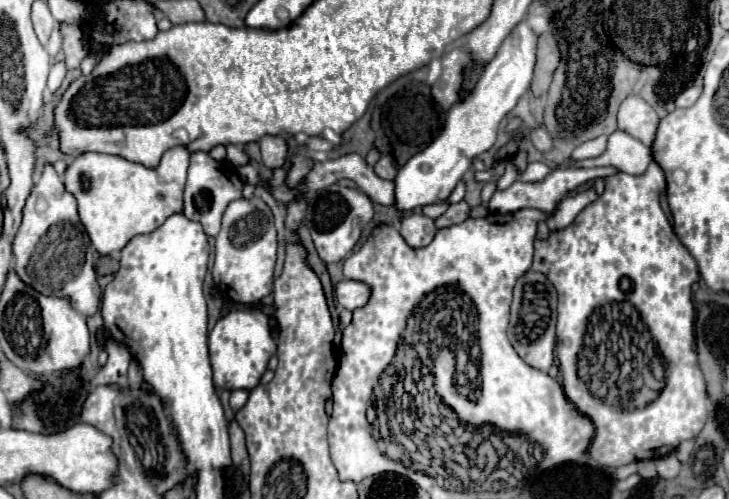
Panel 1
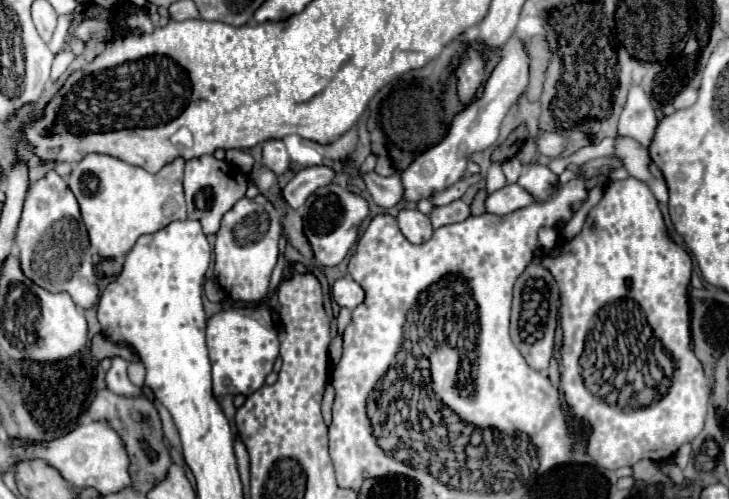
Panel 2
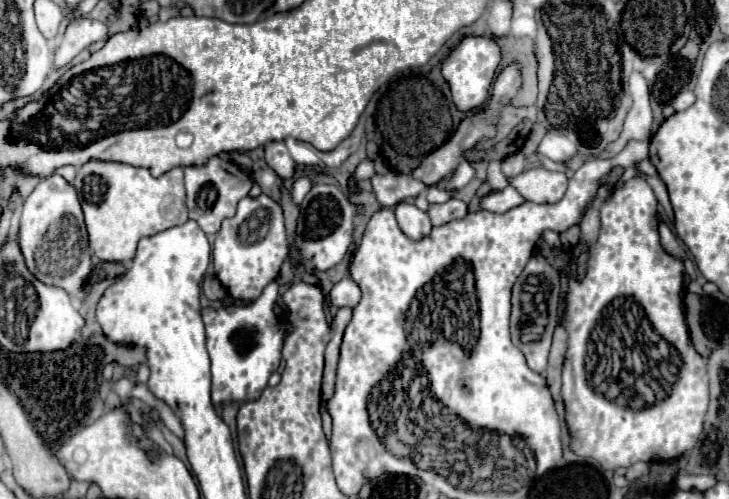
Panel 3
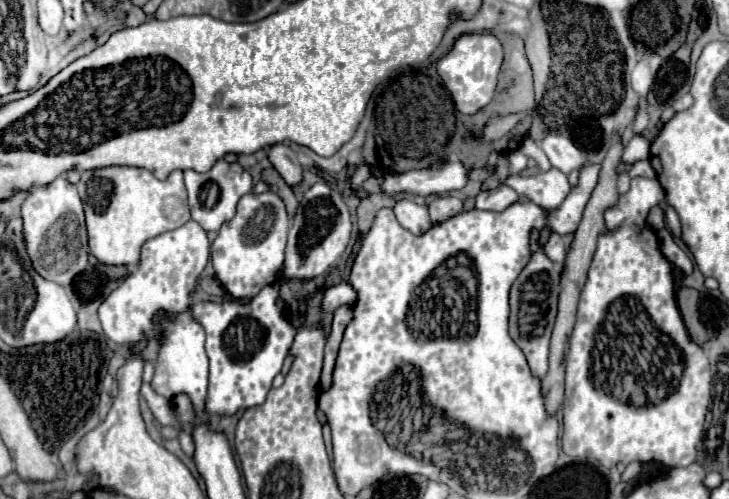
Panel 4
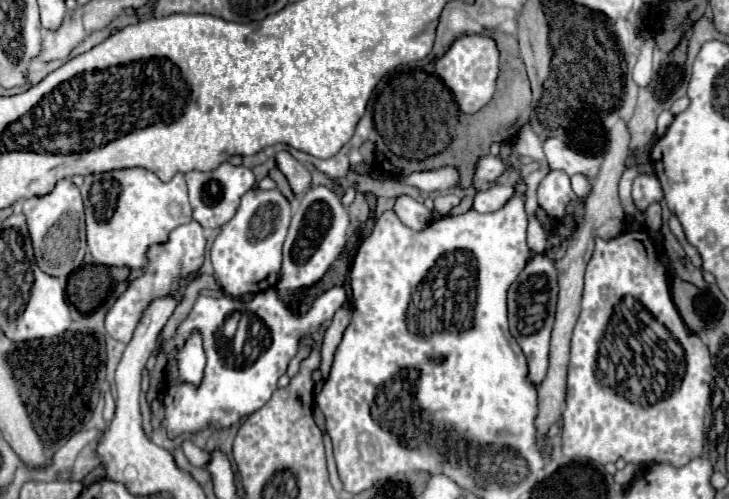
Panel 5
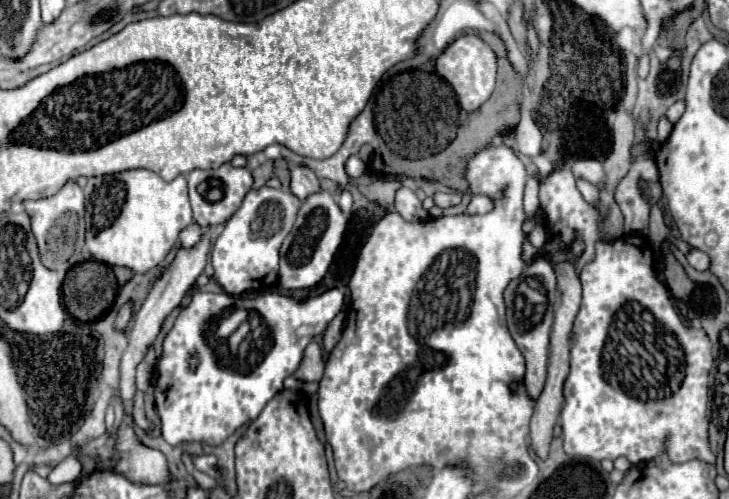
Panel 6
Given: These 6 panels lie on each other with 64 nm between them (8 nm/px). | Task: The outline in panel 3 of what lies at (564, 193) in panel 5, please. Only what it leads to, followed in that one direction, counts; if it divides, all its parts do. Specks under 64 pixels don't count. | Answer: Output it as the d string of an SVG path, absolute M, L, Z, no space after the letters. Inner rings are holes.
M530 168L510 180L526 200L538 204L560 200L566 192L566 182L568 178L564 172L550 172L546 168Z

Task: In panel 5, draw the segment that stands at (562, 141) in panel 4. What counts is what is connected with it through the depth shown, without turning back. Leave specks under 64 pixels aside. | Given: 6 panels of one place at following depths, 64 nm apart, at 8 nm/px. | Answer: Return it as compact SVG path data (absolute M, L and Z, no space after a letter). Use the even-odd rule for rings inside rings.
M548 138L544 142L544 152L548 158L548 164L552 170L562 170L568 176L580 172L588 178L594 178L598 168L600 168L600 160L580 154L576 150L572 150L566 142L558 140L558 138Z

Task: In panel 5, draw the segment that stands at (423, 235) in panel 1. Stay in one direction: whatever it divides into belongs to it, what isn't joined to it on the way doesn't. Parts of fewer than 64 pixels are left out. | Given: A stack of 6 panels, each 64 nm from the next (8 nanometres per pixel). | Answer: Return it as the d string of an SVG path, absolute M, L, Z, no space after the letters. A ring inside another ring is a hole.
M398 196L394 212L400 218L400 222L412 230L424 230L432 222L432 212L410 196Z

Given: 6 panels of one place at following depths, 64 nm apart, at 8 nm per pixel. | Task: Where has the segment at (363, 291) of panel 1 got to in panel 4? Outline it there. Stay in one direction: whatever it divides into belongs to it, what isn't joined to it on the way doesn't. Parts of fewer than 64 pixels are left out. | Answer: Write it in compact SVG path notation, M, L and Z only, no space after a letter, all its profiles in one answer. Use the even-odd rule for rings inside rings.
M340 282L340 284L336 284L336 286L332 286L332 288L326 290L324 300L322 300L322 308L334 312L340 306L354 306L356 298L358 298L358 294L352 288L352 284Z

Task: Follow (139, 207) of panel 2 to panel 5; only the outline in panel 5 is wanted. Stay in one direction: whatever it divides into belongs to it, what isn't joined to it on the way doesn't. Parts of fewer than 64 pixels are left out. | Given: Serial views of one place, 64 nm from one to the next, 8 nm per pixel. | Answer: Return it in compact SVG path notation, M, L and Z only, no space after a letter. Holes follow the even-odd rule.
M124 168L90 174L84 176L80 192L86 208L88 250L96 264L144 268L146 248L150 244L164 242L168 232L192 220L184 174L180 172L170 182L162 182L146 168Z

